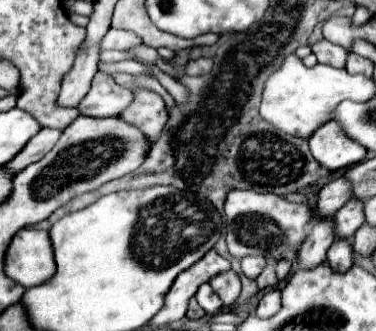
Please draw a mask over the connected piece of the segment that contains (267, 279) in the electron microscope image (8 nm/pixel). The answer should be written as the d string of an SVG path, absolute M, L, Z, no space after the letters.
M268 262L268 264L266 264L266 268L264 268L264 272L256 278L256 284L258 284L258 288L260 288L260 290L262 290L262 288L270 288L270 286L276 286L276 284L278 284L276 274L274 274L274 264L276 264L276 262Z

